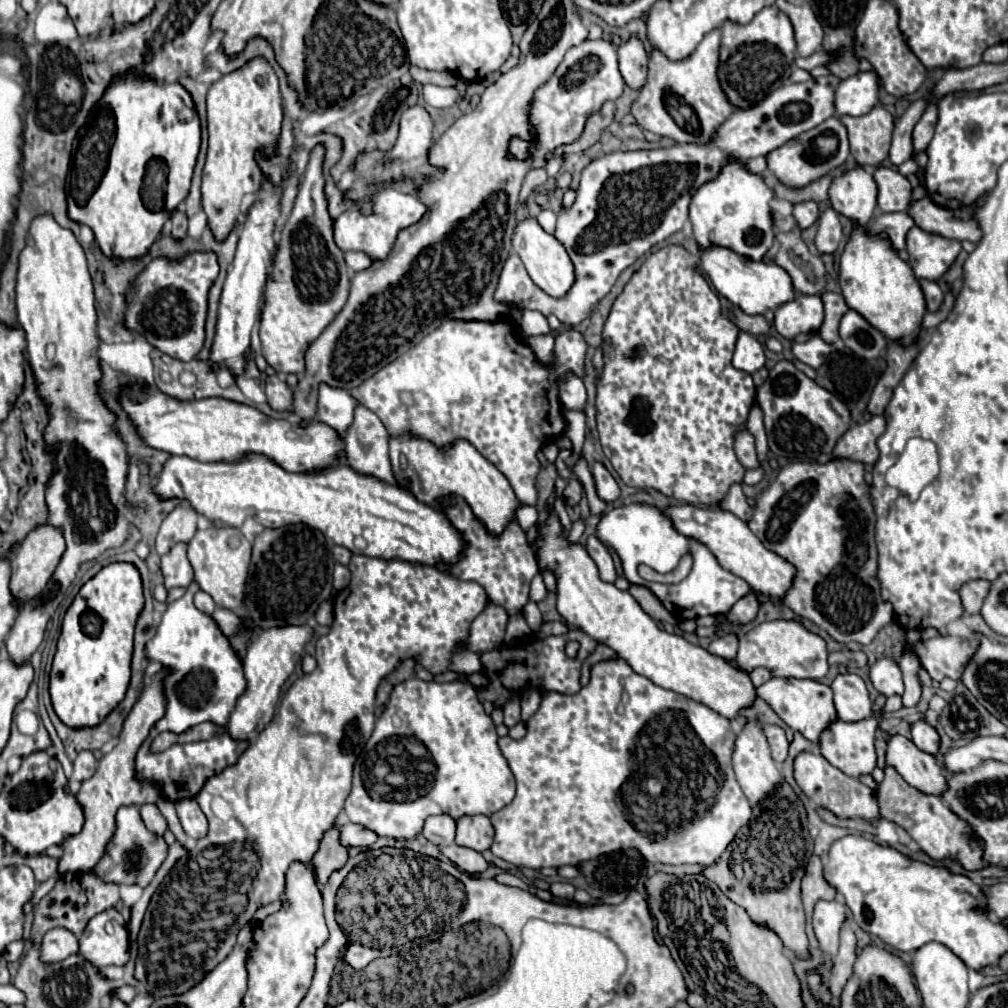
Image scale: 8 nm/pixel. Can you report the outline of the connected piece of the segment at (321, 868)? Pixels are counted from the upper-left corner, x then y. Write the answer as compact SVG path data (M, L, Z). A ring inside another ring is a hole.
M333 827L331 831L325 833L325 837L321 841L321 847L319 847L319 851L315 853L315 857L311 861L311 867L315 869L317 885L323 885L333 871L341 869L347 863L347 857L349 857L347 851L349 849L339 843L337 827Z

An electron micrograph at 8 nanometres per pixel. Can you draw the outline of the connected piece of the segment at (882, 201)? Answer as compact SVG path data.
M877 167L873 177L875 177L875 183L879 187L877 205L883 213L909 209L911 183L907 181L907 177L903 177L899 171L893 171L889 167Z

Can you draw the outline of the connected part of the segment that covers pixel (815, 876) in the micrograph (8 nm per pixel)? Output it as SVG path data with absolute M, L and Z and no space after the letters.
M811 855L807 867L805 867L805 875L803 875L803 883L801 883L801 891L803 891L803 905L805 905L805 913L807 913L807 921L811 921L811 913L813 913L813 905L819 899L835 899L837 891L835 887L831 887L825 877L823 877L823 863L817 855Z

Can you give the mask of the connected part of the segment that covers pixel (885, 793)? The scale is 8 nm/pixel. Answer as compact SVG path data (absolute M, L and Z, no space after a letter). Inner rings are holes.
M885 771L885 779L875 793L881 817L901 825L931 859L941 861L945 857L955 857L967 871L985 867L981 841L969 835L969 825L955 817L955 813L951 813L951 809L947 809L939 797L927 797L927 793L911 789L911 785L907 785L895 771Z

